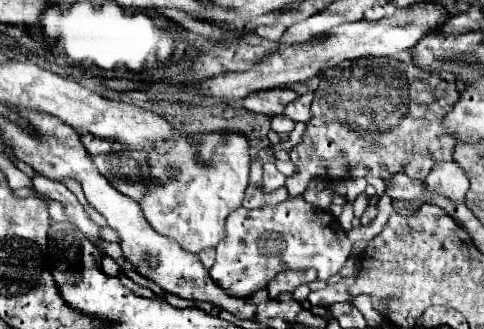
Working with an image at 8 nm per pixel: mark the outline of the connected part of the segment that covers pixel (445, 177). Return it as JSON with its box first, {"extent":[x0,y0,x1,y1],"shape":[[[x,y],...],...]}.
{"extent":[424,161,468,203],"shape":[[[438,161],[432,167],[430,175],[424,179],[424,183],[428,185],[428,191],[464,203],[464,195],[468,191],[468,177],[456,161]]]}

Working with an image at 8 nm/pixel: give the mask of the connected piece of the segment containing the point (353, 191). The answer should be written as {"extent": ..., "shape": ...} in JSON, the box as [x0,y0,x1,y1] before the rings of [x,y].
{"extent":[346,178,367,203],"shape":[[[365,178],[346,180],[347,197],[351,203],[355,201],[358,195],[365,191],[367,181]]]}

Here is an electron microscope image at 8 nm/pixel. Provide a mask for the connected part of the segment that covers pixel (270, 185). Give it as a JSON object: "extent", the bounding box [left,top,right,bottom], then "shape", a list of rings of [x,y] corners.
{"extent":[262,163,286,193],"shape":[[[266,163],[264,165],[264,183],[262,183],[262,191],[264,193],[272,193],[280,187],[284,187],[286,183],[286,177],[276,169],[274,163]]]}

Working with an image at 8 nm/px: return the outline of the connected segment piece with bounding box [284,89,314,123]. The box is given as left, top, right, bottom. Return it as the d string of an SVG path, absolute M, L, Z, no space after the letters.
M310 89L306 95L298 97L298 99L296 99L296 103L286 105L284 115L286 115L286 117L290 117L294 123L308 123L308 121L310 121L310 117L312 117L312 113L310 113L312 95L314 95L314 91Z

